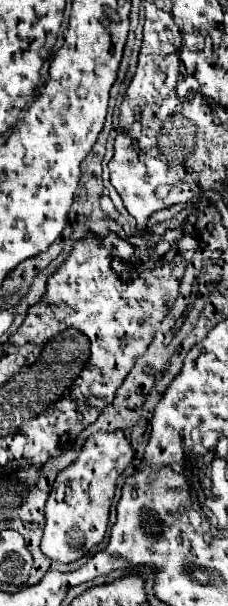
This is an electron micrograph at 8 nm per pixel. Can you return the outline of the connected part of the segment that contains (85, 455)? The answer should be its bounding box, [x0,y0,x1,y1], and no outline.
[42,431,132,563]

